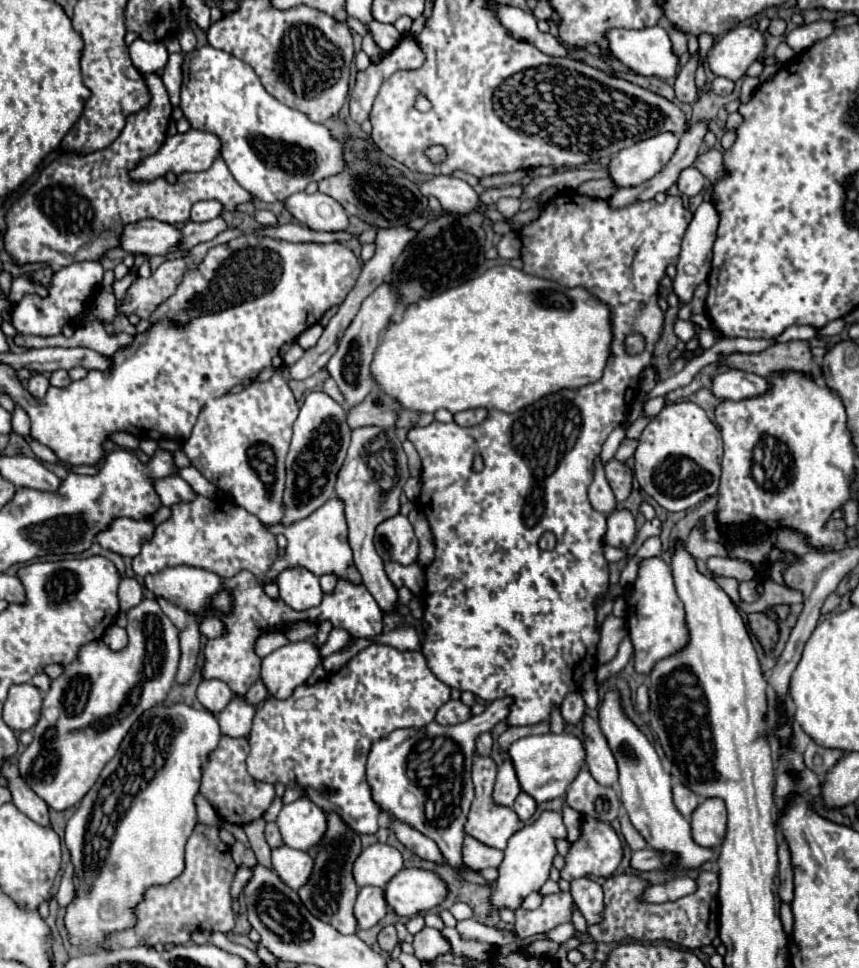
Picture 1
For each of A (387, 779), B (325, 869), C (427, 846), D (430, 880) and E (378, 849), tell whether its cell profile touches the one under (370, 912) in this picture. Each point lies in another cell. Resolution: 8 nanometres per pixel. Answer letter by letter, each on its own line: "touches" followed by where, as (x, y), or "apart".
A: apart
B: touches (353, 909)
C: apart
D: touches (384, 899)
E: touches (372, 886)

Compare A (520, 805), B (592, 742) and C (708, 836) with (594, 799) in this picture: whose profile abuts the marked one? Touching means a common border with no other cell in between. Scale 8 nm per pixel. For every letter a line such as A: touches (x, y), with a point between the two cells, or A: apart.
A: apart
B: touches (595, 778)
C: apart

